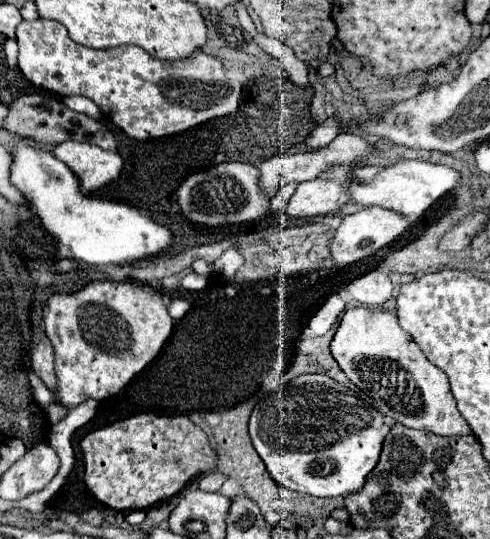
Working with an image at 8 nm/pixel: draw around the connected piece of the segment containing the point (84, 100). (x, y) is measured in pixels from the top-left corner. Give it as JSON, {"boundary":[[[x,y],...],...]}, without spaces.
{"boundary":[[[76,95],[76,97],[64,97],[62,101],[64,101],[64,105],[68,105],[72,111],[86,113],[86,115],[92,117],[92,119],[100,119],[100,117],[102,117],[102,111],[100,111],[88,97]]]}

